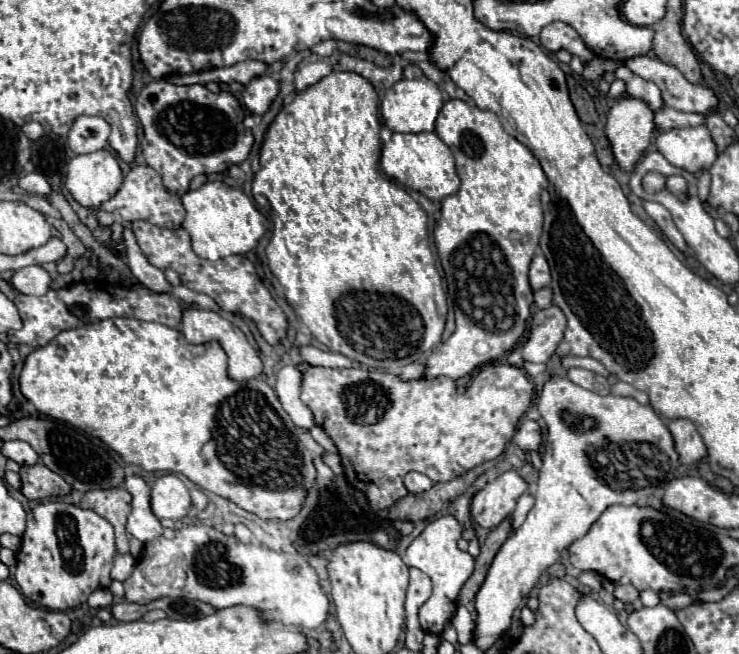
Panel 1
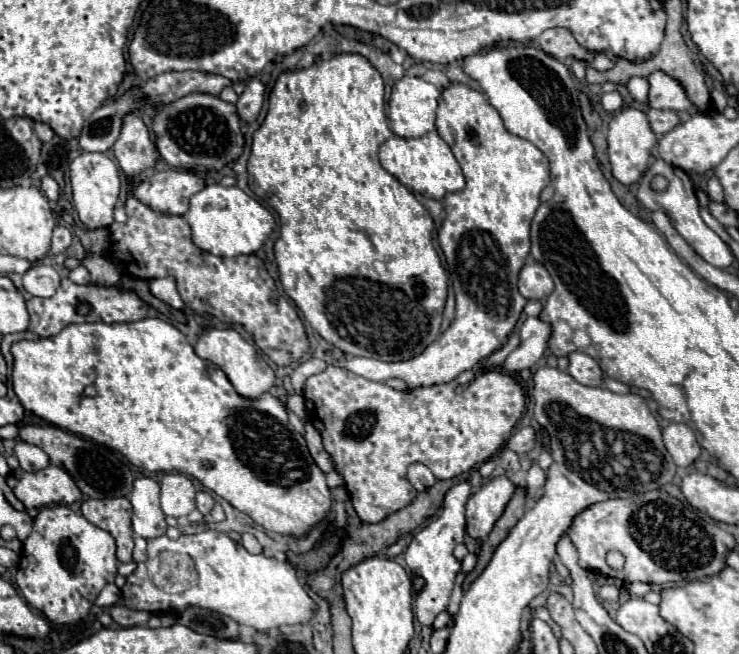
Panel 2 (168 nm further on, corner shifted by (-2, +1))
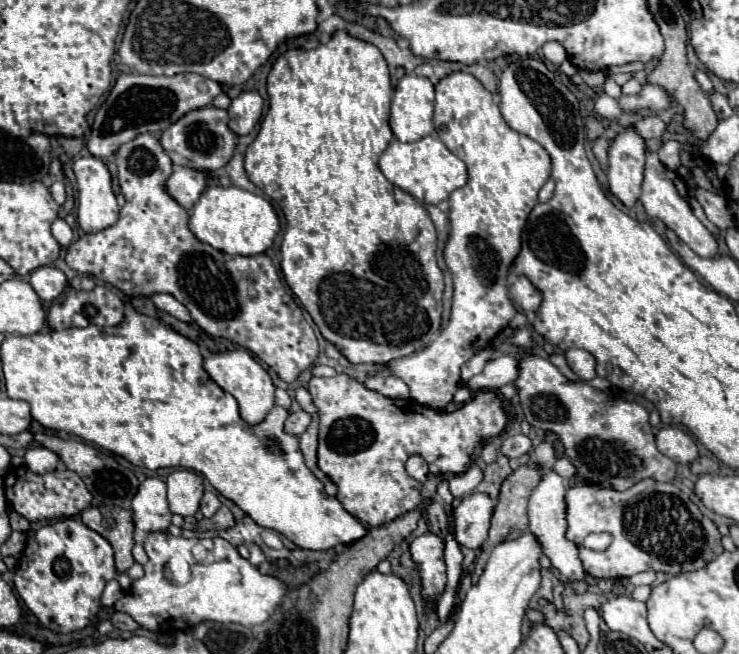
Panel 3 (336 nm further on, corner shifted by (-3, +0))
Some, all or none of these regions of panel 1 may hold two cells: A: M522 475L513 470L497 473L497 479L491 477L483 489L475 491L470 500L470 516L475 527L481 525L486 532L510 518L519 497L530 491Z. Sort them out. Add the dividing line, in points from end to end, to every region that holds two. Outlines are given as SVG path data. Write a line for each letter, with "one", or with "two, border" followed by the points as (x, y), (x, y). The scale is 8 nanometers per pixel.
A: one

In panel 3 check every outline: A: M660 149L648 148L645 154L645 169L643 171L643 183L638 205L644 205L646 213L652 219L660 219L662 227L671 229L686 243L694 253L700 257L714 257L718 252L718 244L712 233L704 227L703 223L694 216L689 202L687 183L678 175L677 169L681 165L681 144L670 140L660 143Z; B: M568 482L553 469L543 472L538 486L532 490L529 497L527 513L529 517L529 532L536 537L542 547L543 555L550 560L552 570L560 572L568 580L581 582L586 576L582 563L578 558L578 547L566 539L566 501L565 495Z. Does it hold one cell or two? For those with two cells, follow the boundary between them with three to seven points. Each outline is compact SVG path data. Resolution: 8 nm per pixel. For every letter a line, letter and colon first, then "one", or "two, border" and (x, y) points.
A: two, border (656, 150), (658, 159), (666, 167), (676, 171)
B: one

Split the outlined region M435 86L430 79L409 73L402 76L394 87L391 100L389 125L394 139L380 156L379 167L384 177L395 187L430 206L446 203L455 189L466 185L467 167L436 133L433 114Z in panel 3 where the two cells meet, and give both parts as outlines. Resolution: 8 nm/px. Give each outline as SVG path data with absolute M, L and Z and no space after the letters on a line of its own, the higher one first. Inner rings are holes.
M415 73L402 76L400 82L394 87L388 119L394 137L398 141L410 143L432 133L438 135L433 121L434 101L435 86L430 79L415 75Z
M426 135L418 141L410 143L398 141L396 137L388 144L379 160L380 171L395 187L410 193L412 197L430 206L440 206L446 203L455 189L466 185L468 179L467 167L446 145L438 135Z

